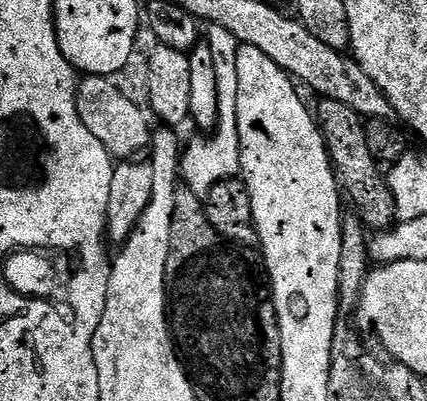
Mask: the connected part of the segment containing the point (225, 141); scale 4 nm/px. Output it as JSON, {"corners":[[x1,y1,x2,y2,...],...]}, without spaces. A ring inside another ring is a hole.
{"corners":[[208,26,207,43,215,55,215,80,219,82,219,119,210,135,186,144,181,158,181,179,184,186,194,195,204,198,211,187,227,178,237,177,241,171,241,144,238,131,239,67,238,51,240,42,224,27]]}

